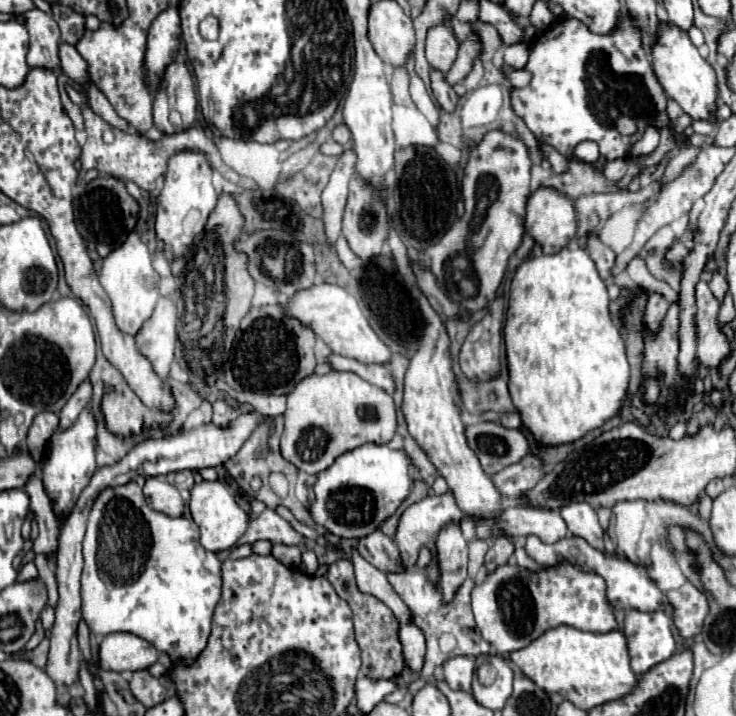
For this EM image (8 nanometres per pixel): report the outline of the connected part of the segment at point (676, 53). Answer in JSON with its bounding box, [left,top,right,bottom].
[650,23,718,123]

